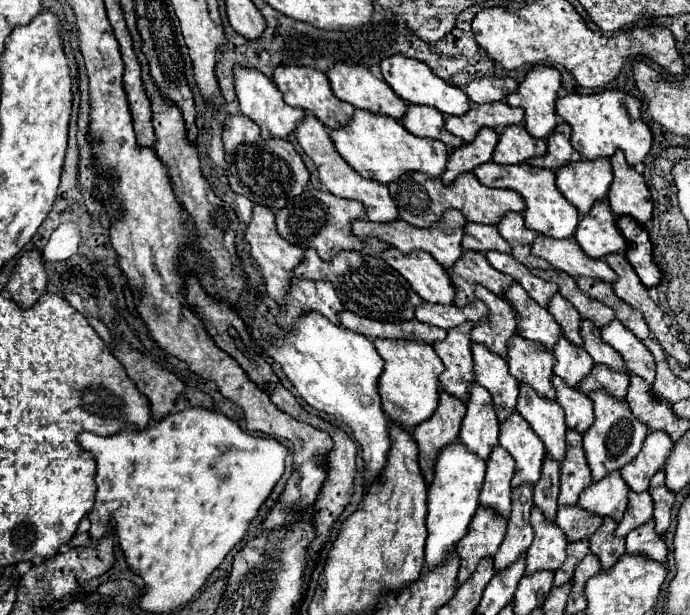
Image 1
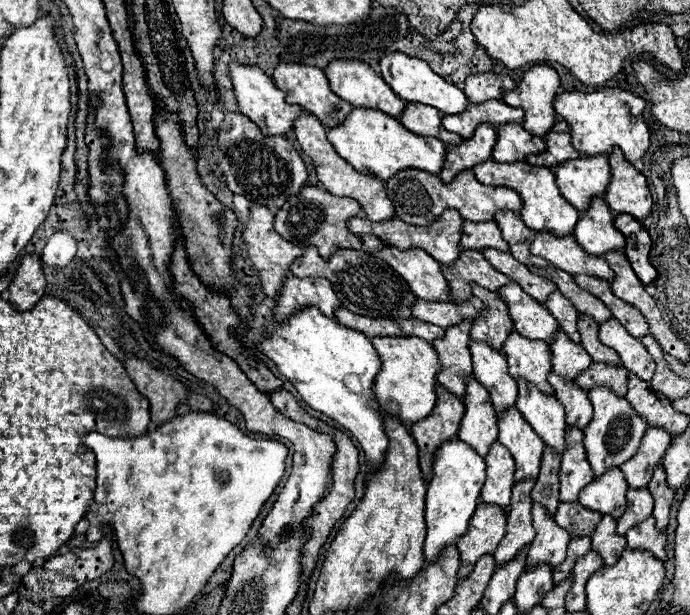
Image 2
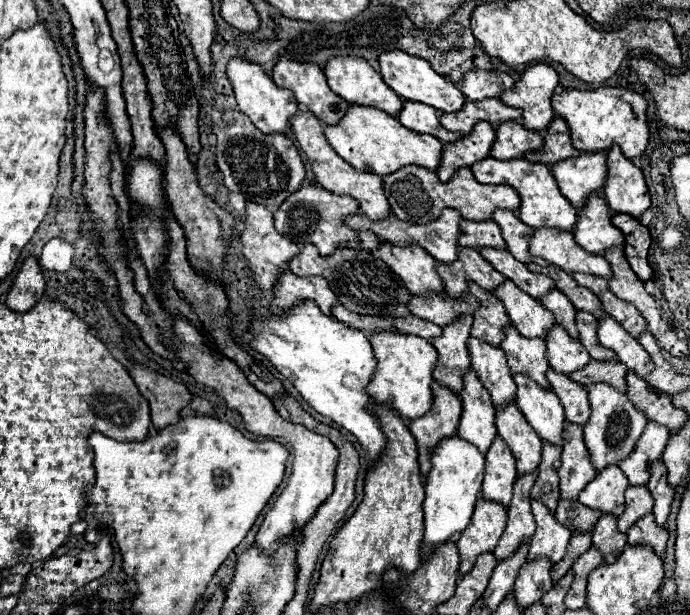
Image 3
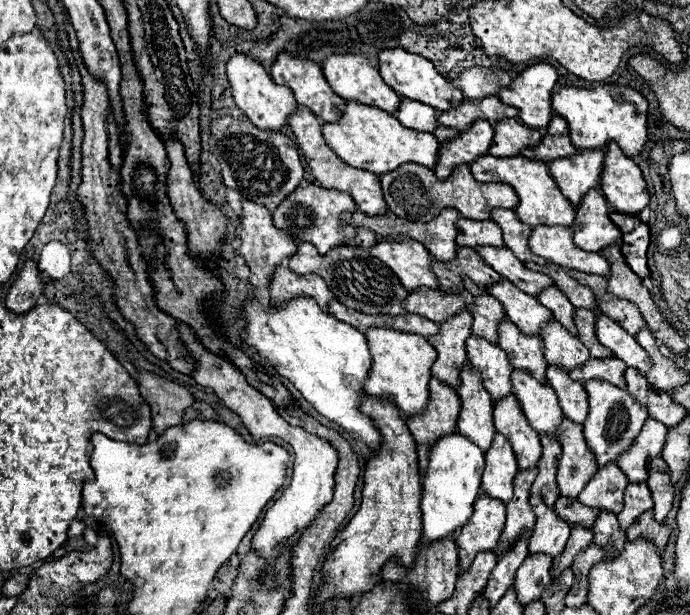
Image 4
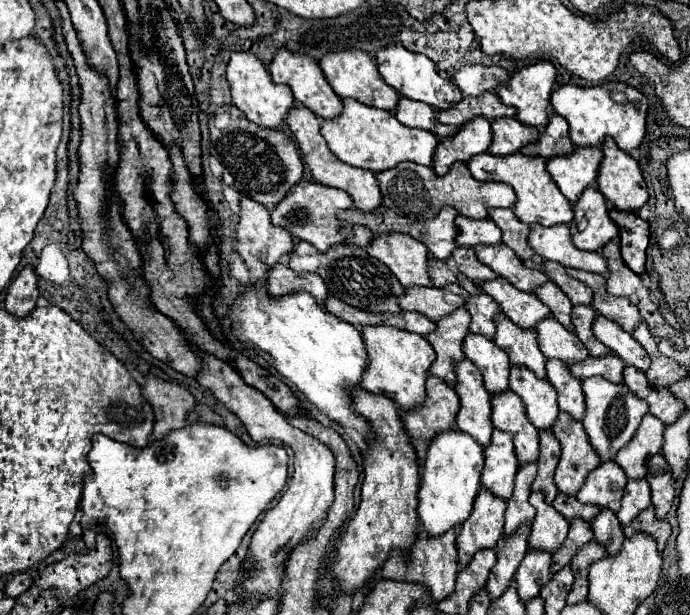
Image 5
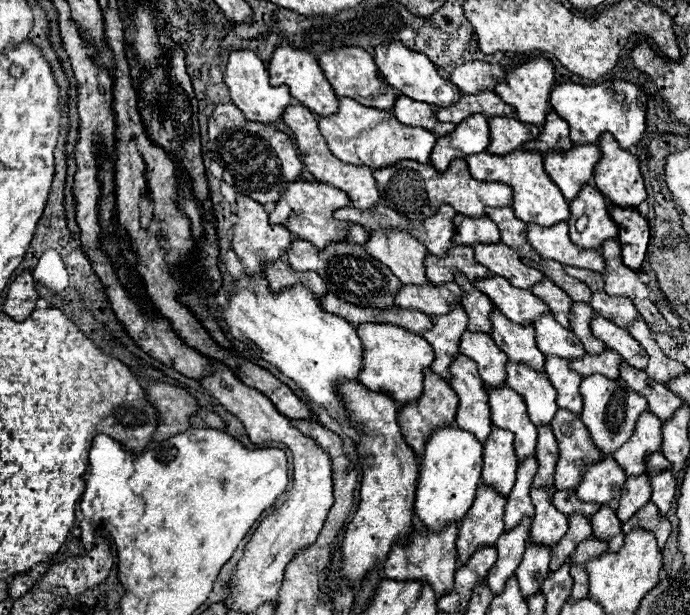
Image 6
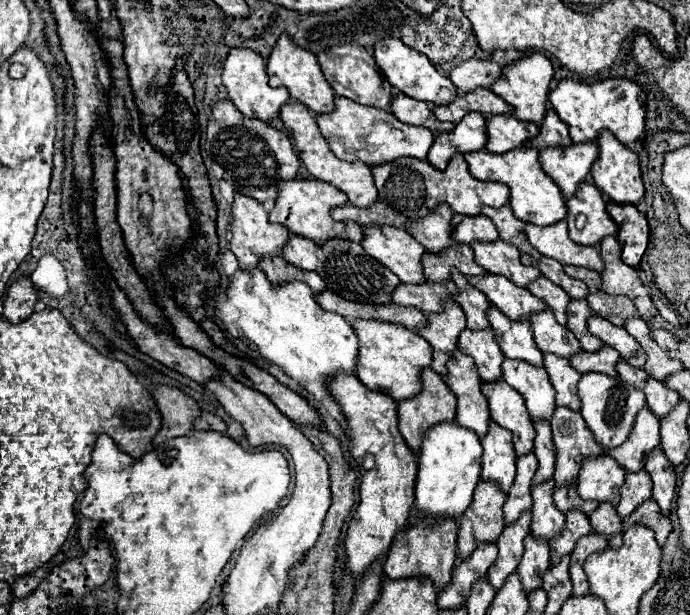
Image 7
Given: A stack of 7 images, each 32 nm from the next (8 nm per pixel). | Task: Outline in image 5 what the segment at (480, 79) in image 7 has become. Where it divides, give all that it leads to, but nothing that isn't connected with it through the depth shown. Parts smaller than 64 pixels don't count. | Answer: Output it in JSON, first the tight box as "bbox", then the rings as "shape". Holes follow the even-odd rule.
{"bbox":[452,64,506,96],"shape":[[[472,64],[460,68],[452,80],[464,96],[482,96],[486,92],[494,94],[496,88],[506,82],[506,70],[502,70],[500,66]]]}

